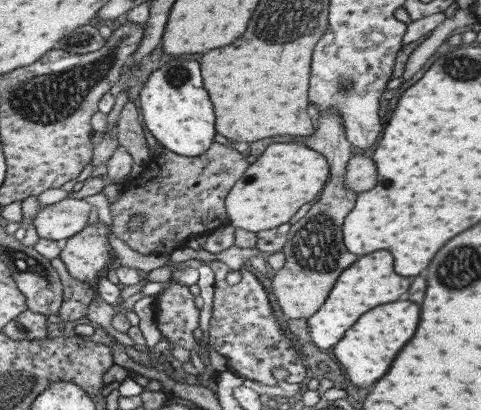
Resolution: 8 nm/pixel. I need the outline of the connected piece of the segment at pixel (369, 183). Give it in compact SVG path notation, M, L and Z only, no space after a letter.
M366 153L354 154L348 161L345 178L343 180L345 188L353 190L357 195L360 192L372 190L376 186L376 178L378 178L372 157Z

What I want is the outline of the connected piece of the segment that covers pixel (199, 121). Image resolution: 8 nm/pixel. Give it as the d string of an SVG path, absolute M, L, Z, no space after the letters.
M170 56L144 83L139 94L142 118L154 138L168 150L182 156L204 154L214 142L214 112L208 92L202 86L200 66L196 60Z

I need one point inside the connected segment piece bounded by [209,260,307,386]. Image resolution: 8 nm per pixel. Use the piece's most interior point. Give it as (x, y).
(242, 328)

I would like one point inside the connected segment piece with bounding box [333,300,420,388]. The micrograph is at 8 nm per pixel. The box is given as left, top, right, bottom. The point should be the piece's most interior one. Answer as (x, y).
(372, 343)

